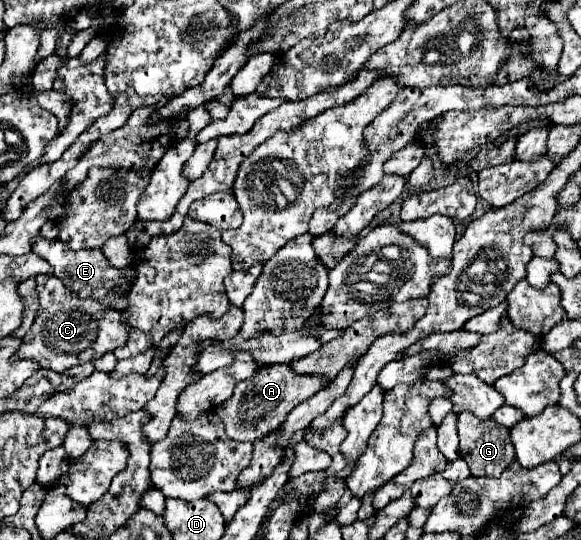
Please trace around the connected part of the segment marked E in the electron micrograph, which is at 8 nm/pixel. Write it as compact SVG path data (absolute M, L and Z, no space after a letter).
M40 235L36 237L32 251L36 251L40 257L44 257L52 267L54 267L54 275L68 287L72 289L78 297L86 299L92 297L96 301L102 303L104 309L112 307L112 303L118 299L118 293L114 293L114 287L120 279L120 269L114 269L108 265L104 253L100 249L86 249L86 251L72 251L68 249L64 243L60 243L58 239L48 241L42 239Z

